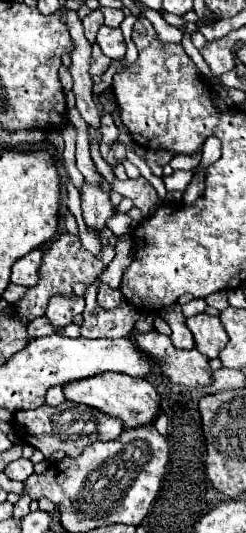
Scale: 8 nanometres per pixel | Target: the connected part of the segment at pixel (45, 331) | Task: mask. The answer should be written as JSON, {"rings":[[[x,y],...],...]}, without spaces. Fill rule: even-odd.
{"rings":[[[38,317],[32,320],[27,326],[27,332],[31,338],[49,336],[58,332],[60,328],[50,326],[46,317]]]}

